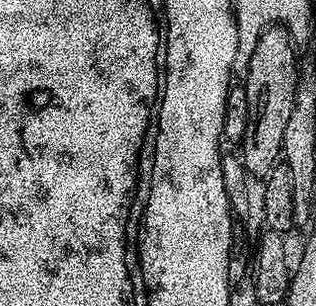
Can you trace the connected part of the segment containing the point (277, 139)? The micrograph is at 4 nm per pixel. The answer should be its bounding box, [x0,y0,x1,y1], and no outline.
[240,26,300,180]

